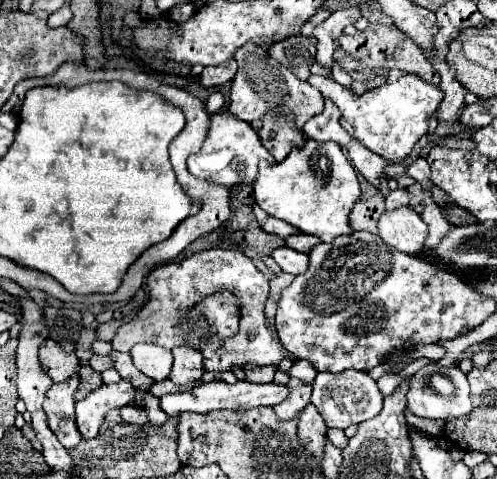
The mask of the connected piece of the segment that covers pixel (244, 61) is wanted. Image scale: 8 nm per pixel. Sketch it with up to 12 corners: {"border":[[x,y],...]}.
{"border":[[265,47],[235,51],[229,109],[251,123],[273,105],[297,127],[323,111],[323,95]]}

